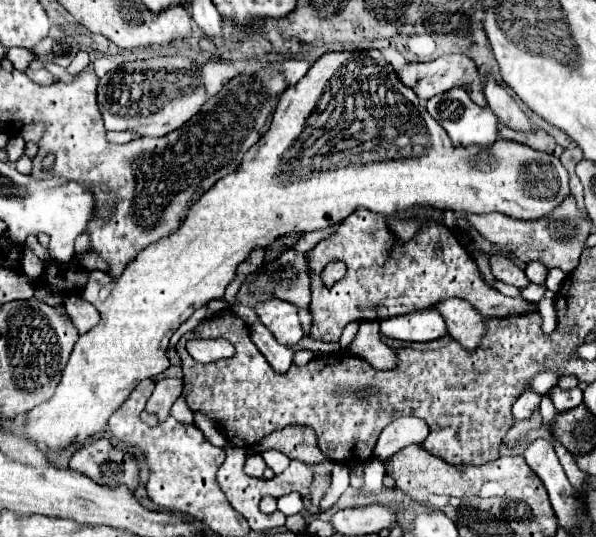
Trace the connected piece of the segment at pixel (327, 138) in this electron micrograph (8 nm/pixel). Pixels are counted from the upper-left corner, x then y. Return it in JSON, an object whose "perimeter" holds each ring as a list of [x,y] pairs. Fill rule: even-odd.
{"perimeter":[[[365,50],[365,52],[329,52],[325,56],[321,56],[321,60],[317,60],[309,72],[305,74],[305,78],[301,78],[295,86],[287,88],[277,104],[277,110],[273,114],[273,122],[269,132],[259,140],[259,144],[247,152],[247,168],[239,168],[235,172],[231,172],[229,176],[221,178],[209,192],[205,192],[205,196],[201,196],[201,200],[197,204],[193,204],[193,208],[189,210],[189,216],[185,218],[185,224],[181,224],[181,228],[173,234],[167,236],[165,240],[159,240],[157,244],[151,244],[149,248],[141,250],[139,256],[133,260],[133,264],[129,264],[125,268],[125,272],[121,274],[121,278],[111,278],[109,274],[94,270],[89,272],[89,281],[87,286],[81,290],[81,298],[89,300],[93,306],[101,314],[101,322],[85,332],[83,336],[79,336],[79,340],[75,342],[75,348],[71,352],[71,358],[61,374],[61,382],[57,386],[57,392],[43,404],[35,406],[33,410],[27,412],[25,424],[23,424],[23,436],[29,438],[33,444],[37,444],[39,448],[45,450],[65,450],[71,444],[83,444],[87,438],[95,436],[97,432],[105,430],[109,416],[129,398],[129,394],[135,390],[135,386],[145,380],[145,378],[153,378],[161,372],[165,372],[169,368],[169,360],[167,360],[167,346],[169,346],[169,338],[173,336],[173,332],[201,306],[205,306],[209,300],[213,298],[221,298],[227,284],[233,280],[237,266],[249,256],[249,252],[257,246],[265,248],[269,246],[275,238],[285,236],[289,232],[313,232],[319,228],[327,228],[335,222],[343,222],[351,212],[355,212],[357,208],[365,208],[377,214],[395,214],[395,212],[407,212],[411,208],[417,206],[425,206],[425,208],[437,208],[437,210],[453,210],[453,212],[473,212],[473,214],[487,214],[487,212],[501,212],[509,218],[515,220],[539,220],[543,216],[549,216],[565,198],[569,196],[569,176],[567,170],[561,166],[559,158],[555,158],[553,154],[545,154],[533,148],[525,148],[517,142],[509,142],[509,140],[497,140],[491,148],[487,150],[479,150],[477,146],[473,148],[453,148],[449,136],[443,132],[443,128],[437,124],[437,120],[431,118],[431,114],[425,110],[425,106],[419,102],[417,94],[407,88],[399,76],[393,72],[393,68],[385,62],[383,54],[379,50]]]}

